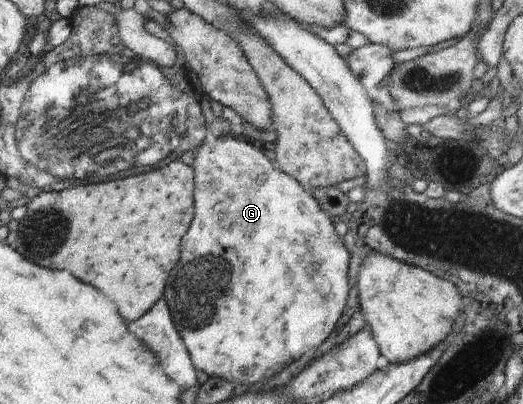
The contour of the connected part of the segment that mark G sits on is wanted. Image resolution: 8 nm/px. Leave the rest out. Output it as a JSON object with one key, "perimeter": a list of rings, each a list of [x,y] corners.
{"perimeter":[[[229,135],[217,139],[216,145],[212,148],[207,144],[202,144],[195,151],[194,160],[192,168],[196,190],[193,190],[192,224],[190,224],[190,230],[184,234],[184,240],[180,246],[180,262],[176,264],[176,268],[172,268],[168,276],[164,300],[168,302],[176,330],[180,338],[184,340],[195,368],[206,372],[208,376],[224,378],[236,384],[256,384],[282,372],[290,362],[302,358],[308,350],[318,348],[336,328],[336,322],[342,316],[348,290],[350,290],[348,282],[350,253],[345,249],[343,240],[336,234],[331,218],[316,202],[312,194],[304,190],[295,178],[288,176],[284,171],[274,170],[273,161],[270,161],[264,153],[250,143],[250,139]]]}

